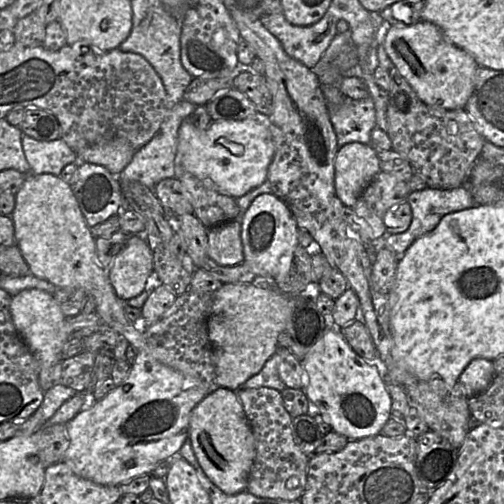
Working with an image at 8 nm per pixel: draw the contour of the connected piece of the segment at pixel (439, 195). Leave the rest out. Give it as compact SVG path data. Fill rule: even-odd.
M467 185L450 190L427 187L411 192L406 201L412 211L409 228L402 233L386 234L394 242L392 251L397 256L403 255L416 239L434 230L446 214L479 205Z

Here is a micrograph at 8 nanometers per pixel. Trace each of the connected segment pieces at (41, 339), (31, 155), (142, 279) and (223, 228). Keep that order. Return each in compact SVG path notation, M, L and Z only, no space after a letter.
M25 289L13 296L10 305L12 320L20 337L39 365L38 380L43 391L48 390L60 377L63 347L68 339L67 318L54 296L40 289Z
M23 134L22 148L33 174L59 176L66 165L78 161L75 151L62 138L40 141Z
M131 235L108 269L115 294L128 300L141 294L153 272L153 254L141 235Z
M240 219L208 228L208 257L221 266L243 263Z

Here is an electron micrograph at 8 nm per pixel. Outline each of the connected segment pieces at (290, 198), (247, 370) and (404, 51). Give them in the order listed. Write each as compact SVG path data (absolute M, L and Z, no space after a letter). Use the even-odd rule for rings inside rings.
M231 11L229 12L233 21L235 22L241 39L246 41L252 50L254 51L254 54L257 58L259 58L264 65L264 77L266 78L267 85L272 93L273 97L273 111L271 115L268 118L265 118L264 120L267 122L269 129L271 131L273 143L274 143L274 156L273 159L269 165L268 173L267 173L267 181L271 185L272 194L275 195L277 198L282 200L287 207L289 208L290 212L292 213L297 226L299 228L305 229L309 232L309 234L312 236L313 240L319 245L321 248L321 253L323 254L323 249L325 251L325 254L328 258L328 261L331 264L332 255L329 252L329 242L332 240L332 237L336 237L337 235L344 235L344 228L347 228L347 223L344 221L342 217L342 210L344 205L339 200L339 198L336 195L335 186L334 186L334 159L338 152L338 145L335 137L335 133L331 124L329 111L326 105L326 102L324 100L323 94L321 92L321 84L318 80L317 75L309 68L307 68L305 65L303 65L301 62L293 59L290 57L285 50L283 49L280 41L274 37L268 29L264 26L264 24L261 22L260 19L250 19L247 16L244 16L239 11Z
M251 283L223 284L212 294L207 330L212 345L216 384L237 391L277 351L278 336L286 330L292 313L292 298L281 291Z
M420 20L405 28L391 27L386 32L383 46L398 72L423 103L446 110L465 107L473 93L479 66L469 53L451 43L435 24Z

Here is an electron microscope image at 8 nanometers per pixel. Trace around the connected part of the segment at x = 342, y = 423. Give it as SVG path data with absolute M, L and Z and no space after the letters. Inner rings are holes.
M328 328L308 351L301 364L306 372L305 394L318 409L323 420L331 426L332 431L347 437L348 440L375 436L381 432L391 417L391 397L386 384L377 367L356 354L339 329Z

